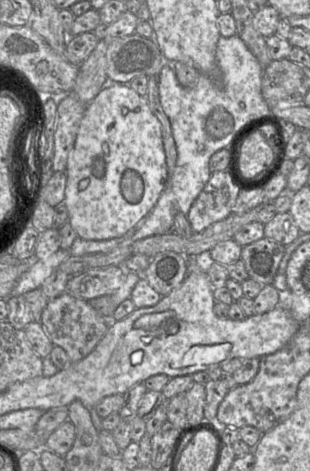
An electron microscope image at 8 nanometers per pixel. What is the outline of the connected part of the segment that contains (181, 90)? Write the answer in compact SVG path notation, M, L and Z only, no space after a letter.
M237 34L220 36L215 58L221 83L215 82L209 75L200 74L194 87L183 87L170 62L166 62L159 72L160 103L171 123L178 158L171 179L167 173L166 187L154 208L120 237L109 240L77 237L70 248L70 255L108 253L134 241L171 231L176 214L187 215L209 181L212 175L209 168L211 156L223 148L228 149L234 137L249 124L275 118L261 93L262 66Z

